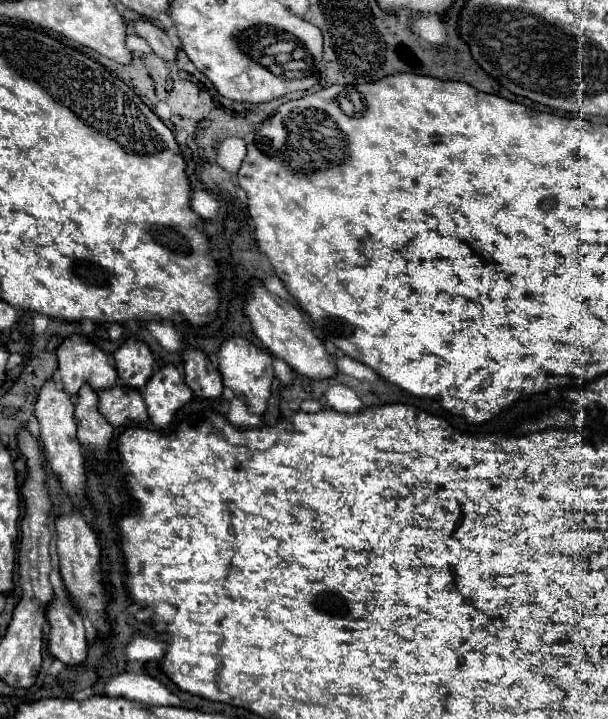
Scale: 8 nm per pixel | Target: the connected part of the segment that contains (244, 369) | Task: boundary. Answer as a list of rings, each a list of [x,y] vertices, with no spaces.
[[[234,337],[222,343],[218,353],[218,369],[222,373],[222,381],[226,387],[234,391],[238,399],[242,399],[248,407],[248,411],[262,415],[268,407],[268,399],[272,395],[272,381],[274,381],[274,369],[272,369],[272,355],[258,349],[250,339]]]

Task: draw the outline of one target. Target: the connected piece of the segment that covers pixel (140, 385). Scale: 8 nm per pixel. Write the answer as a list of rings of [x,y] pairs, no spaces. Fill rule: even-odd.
[[[128,339],[114,353],[114,361],[116,361],[116,371],[118,371],[122,385],[142,391],[154,367],[154,357],[150,349],[142,341]]]

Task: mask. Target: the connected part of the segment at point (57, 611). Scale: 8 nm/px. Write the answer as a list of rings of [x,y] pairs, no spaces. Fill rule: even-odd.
[[[54,597],[54,601],[46,611],[46,617],[52,627],[48,635],[50,655],[68,667],[80,665],[86,659],[86,649],[88,649],[80,613],[74,611],[74,605],[70,603],[68,597],[64,601],[58,601]]]

